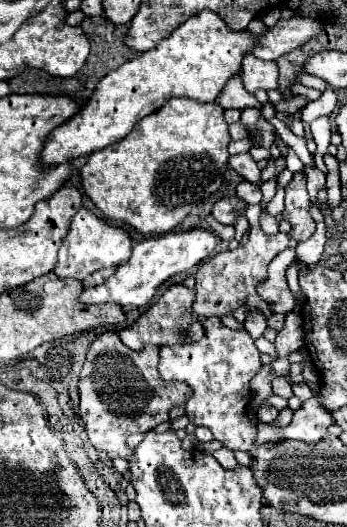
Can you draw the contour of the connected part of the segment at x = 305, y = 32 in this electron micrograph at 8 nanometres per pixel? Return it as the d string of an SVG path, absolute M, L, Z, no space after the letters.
M307 17L279 19L273 27L267 29L267 33L261 35L261 39L251 49L251 55L263 61L275 61L295 47L301 47L305 41L317 37L319 33L323 33L323 25L317 25L317 21Z

